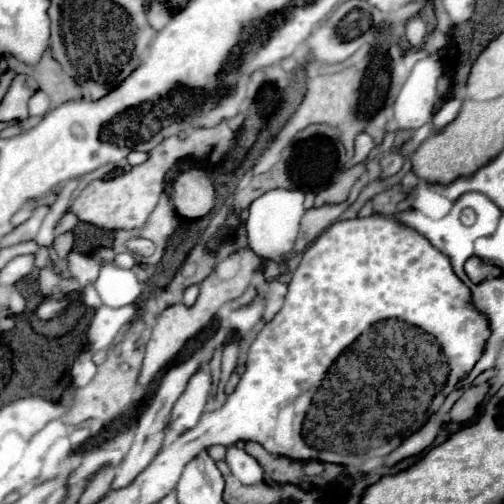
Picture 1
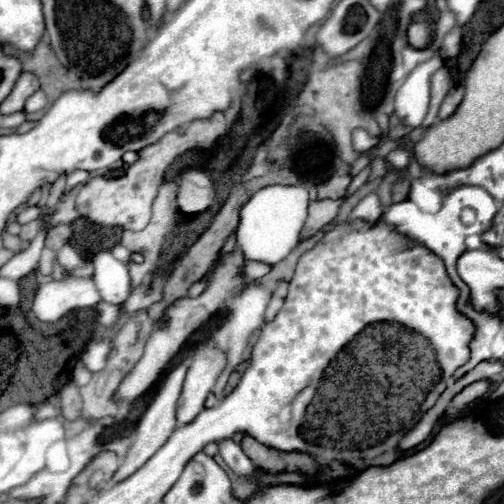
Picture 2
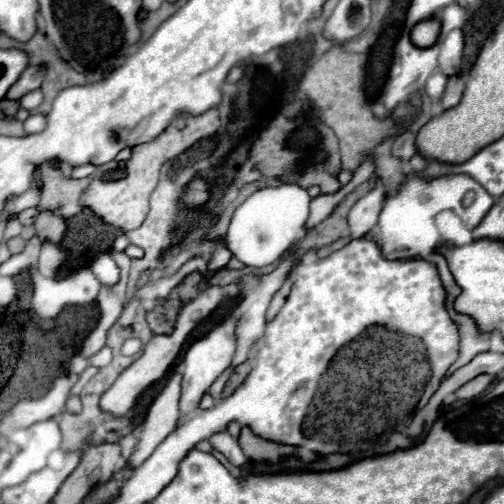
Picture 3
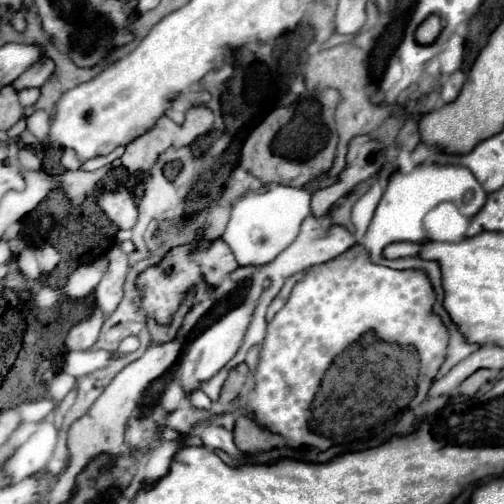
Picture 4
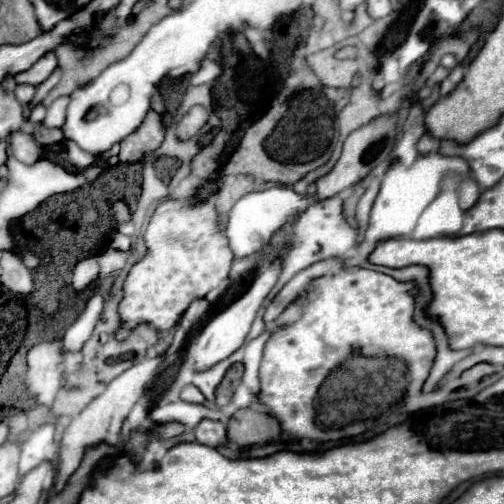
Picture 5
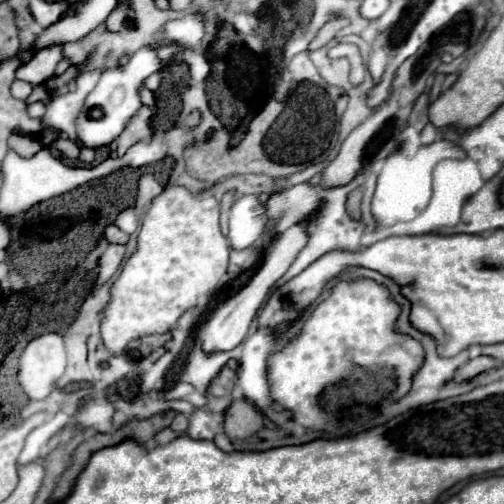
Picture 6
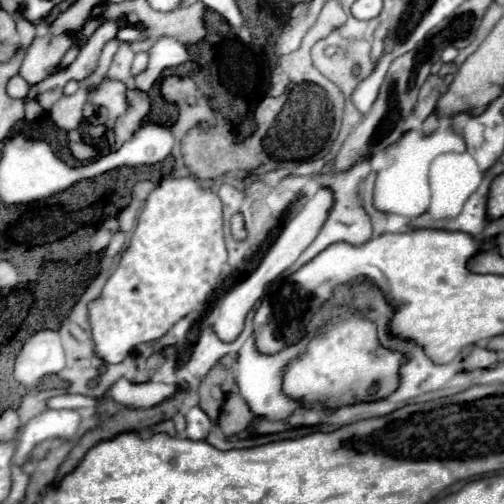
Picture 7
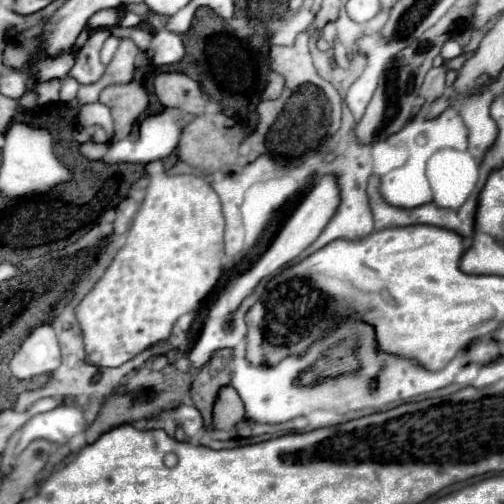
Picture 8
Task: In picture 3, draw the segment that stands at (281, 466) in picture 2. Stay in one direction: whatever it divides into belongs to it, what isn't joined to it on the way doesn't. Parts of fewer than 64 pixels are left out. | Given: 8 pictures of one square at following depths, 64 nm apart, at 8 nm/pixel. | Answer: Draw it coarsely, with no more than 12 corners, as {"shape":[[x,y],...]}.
{"shape":[[248,426],[238,444],[252,460],[276,462],[294,454],[292,446],[256,436]]}

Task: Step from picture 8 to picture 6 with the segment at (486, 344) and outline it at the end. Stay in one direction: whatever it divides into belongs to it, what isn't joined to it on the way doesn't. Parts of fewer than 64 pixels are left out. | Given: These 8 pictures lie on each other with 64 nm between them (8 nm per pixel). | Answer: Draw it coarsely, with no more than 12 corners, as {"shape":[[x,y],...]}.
{"shape":[[492,356],[468,360],[454,380],[470,380],[480,372],[500,366]]}

